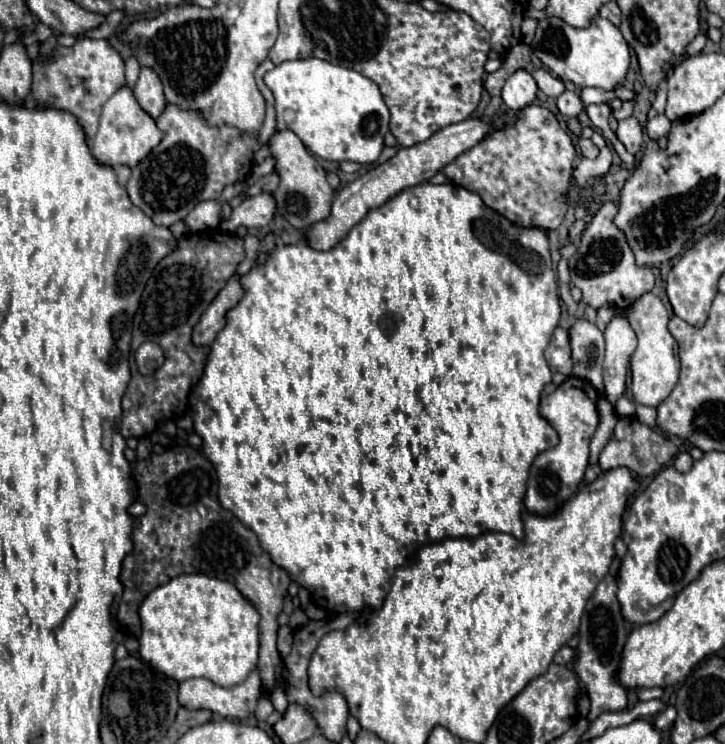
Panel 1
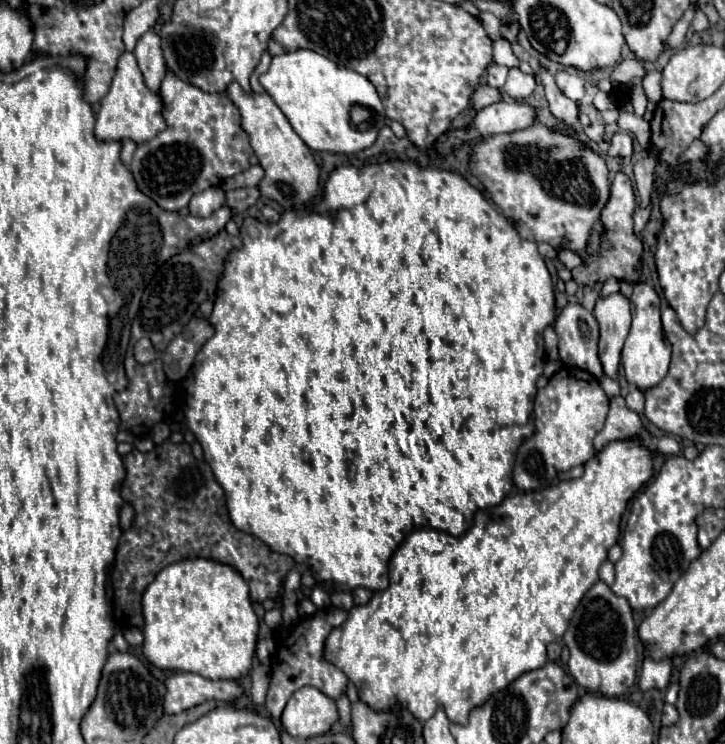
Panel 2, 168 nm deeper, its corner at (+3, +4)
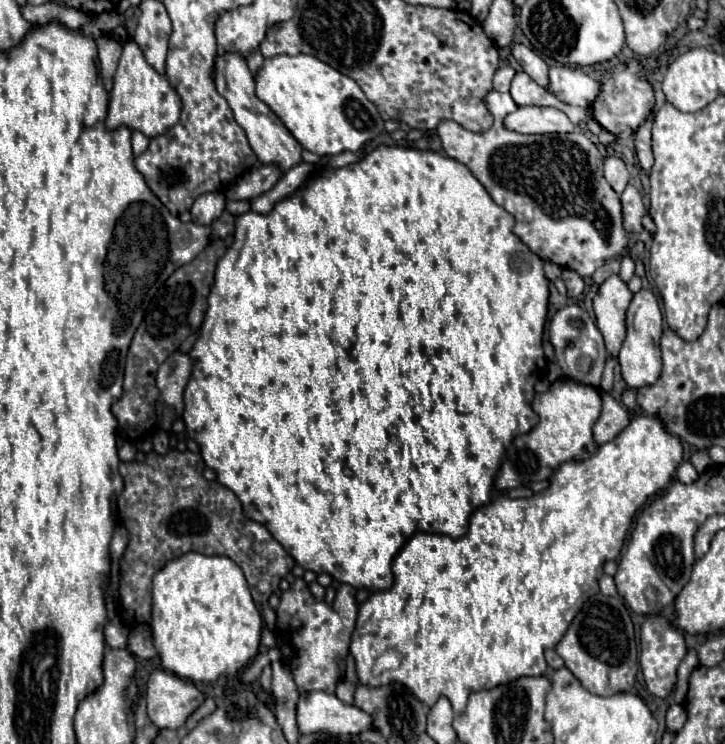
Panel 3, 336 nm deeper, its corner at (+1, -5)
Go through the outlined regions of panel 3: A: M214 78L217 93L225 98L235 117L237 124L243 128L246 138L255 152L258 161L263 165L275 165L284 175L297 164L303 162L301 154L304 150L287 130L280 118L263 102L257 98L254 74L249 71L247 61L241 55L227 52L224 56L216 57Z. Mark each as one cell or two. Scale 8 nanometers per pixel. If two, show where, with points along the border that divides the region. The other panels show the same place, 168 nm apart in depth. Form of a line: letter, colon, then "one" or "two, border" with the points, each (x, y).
A: one

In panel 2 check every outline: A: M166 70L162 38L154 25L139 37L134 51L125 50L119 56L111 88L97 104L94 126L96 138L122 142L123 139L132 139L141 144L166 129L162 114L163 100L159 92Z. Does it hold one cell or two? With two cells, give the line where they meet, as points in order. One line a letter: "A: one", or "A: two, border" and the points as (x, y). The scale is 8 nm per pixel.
A: two, border (132, 51), (144, 82), (151, 89), (158, 91)

